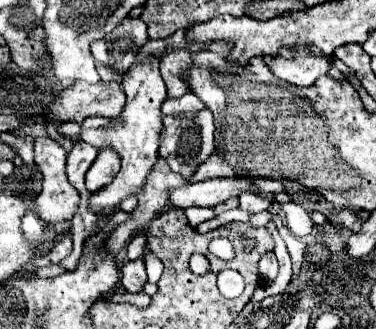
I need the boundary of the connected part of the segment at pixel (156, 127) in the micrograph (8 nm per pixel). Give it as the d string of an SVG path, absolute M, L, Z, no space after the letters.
M146 55L138 59L122 79L122 87L126 91L128 101L122 113L118 115L118 119L114 119L110 125L102 129L84 129L80 133L80 139L94 145L96 149L104 149L104 147L114 149L120 155L120 163L122 163L122 169L114 177L114 181L108 187L100 189L98 193L90 195L92 211L116 207L120 205L122 199L140 193L148 171L158 161L158 141L162 131L162 103L166 101L166 87L160 75L160 61L154 55Z

